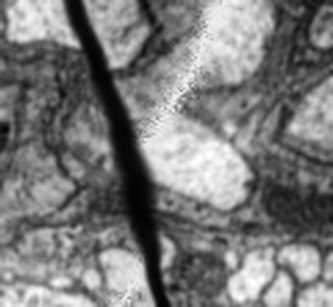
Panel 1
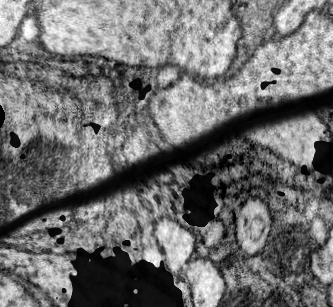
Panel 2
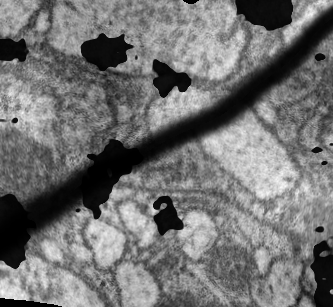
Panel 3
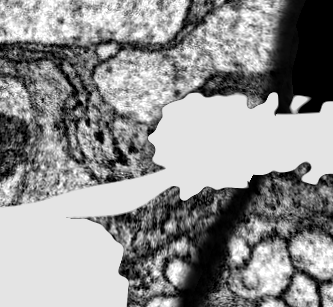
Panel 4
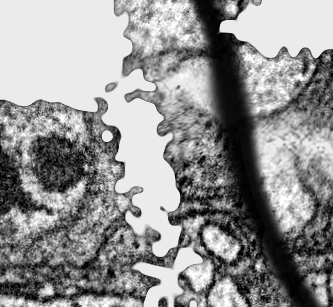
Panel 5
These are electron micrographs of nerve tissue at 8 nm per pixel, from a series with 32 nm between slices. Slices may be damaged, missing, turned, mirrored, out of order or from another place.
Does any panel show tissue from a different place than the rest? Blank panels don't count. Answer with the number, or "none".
none

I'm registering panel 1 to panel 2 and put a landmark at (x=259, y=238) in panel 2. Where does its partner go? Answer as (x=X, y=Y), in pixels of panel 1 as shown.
(x=167, y=257)

